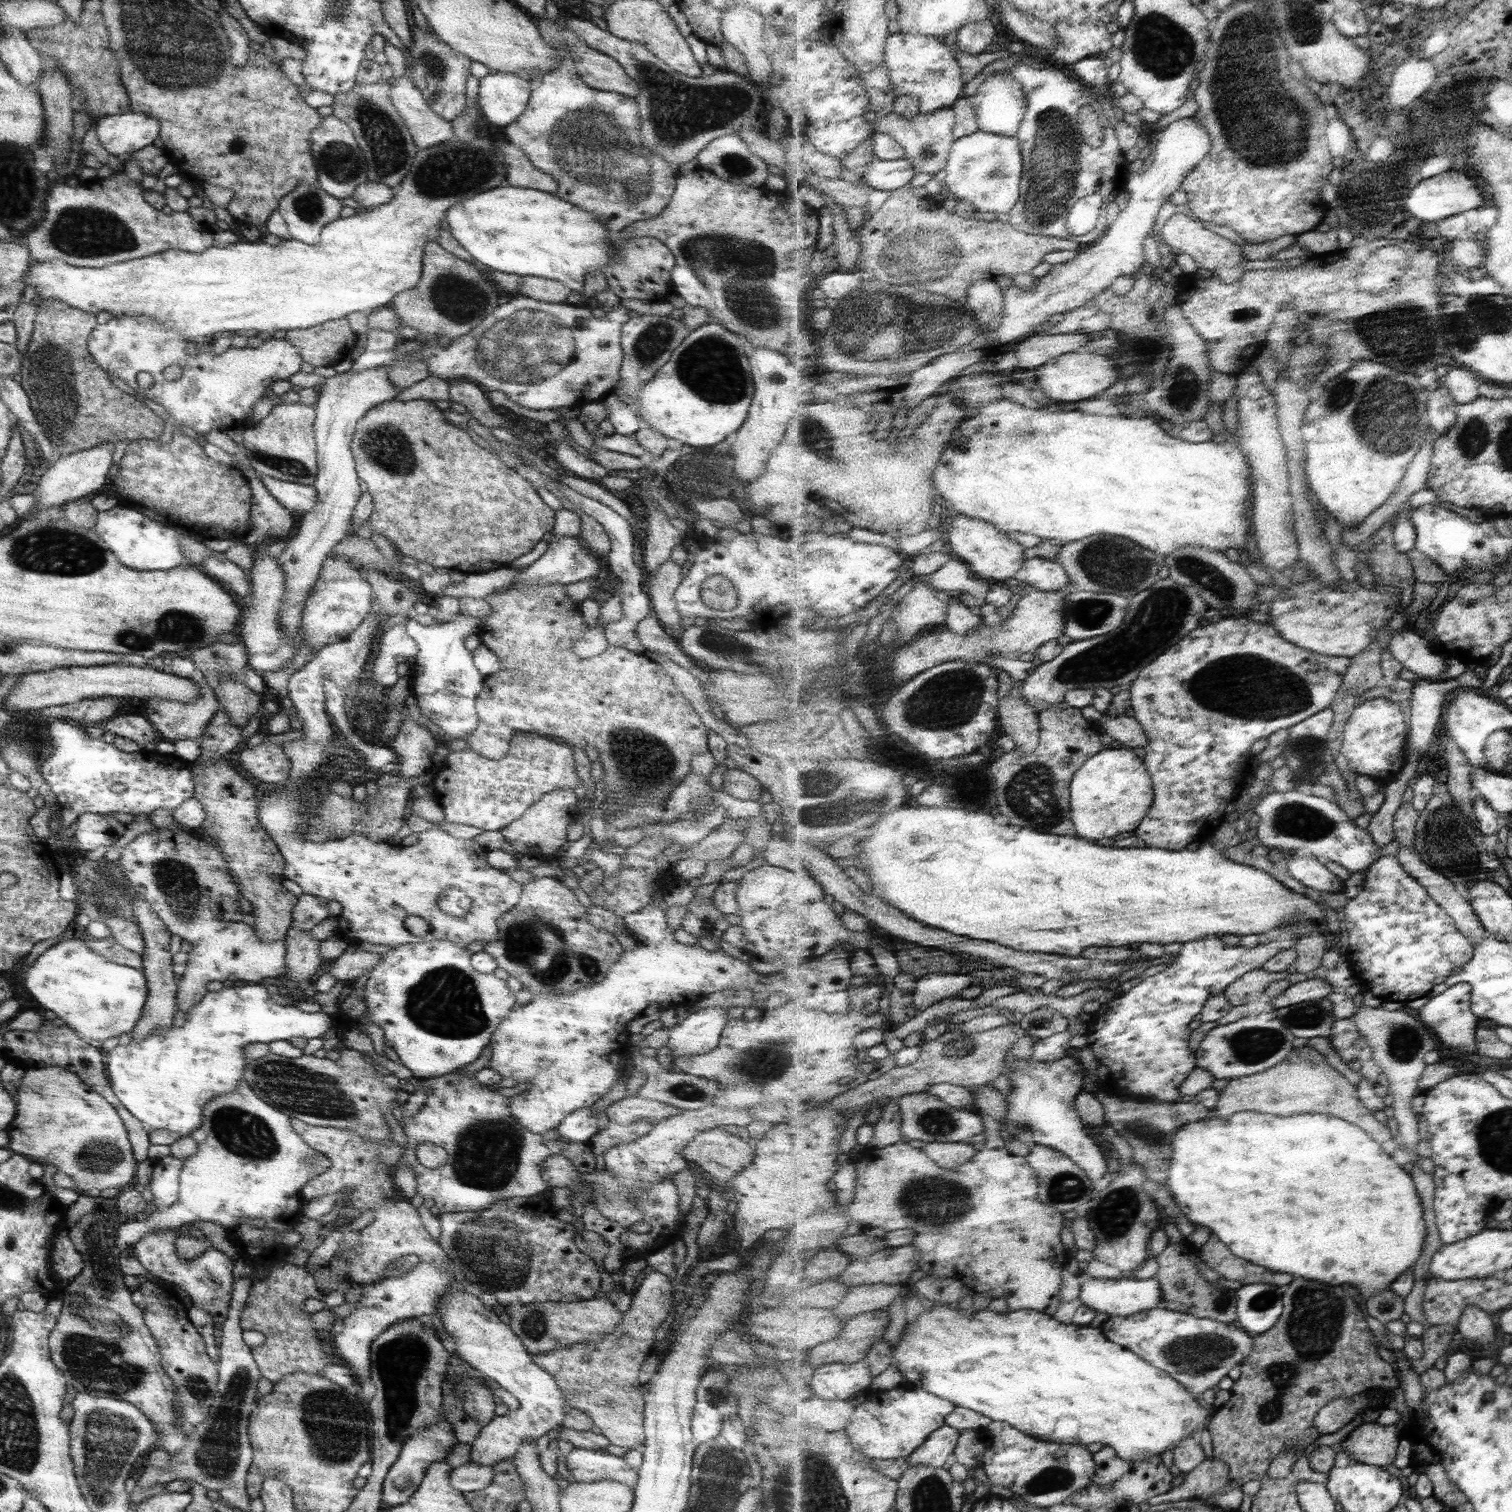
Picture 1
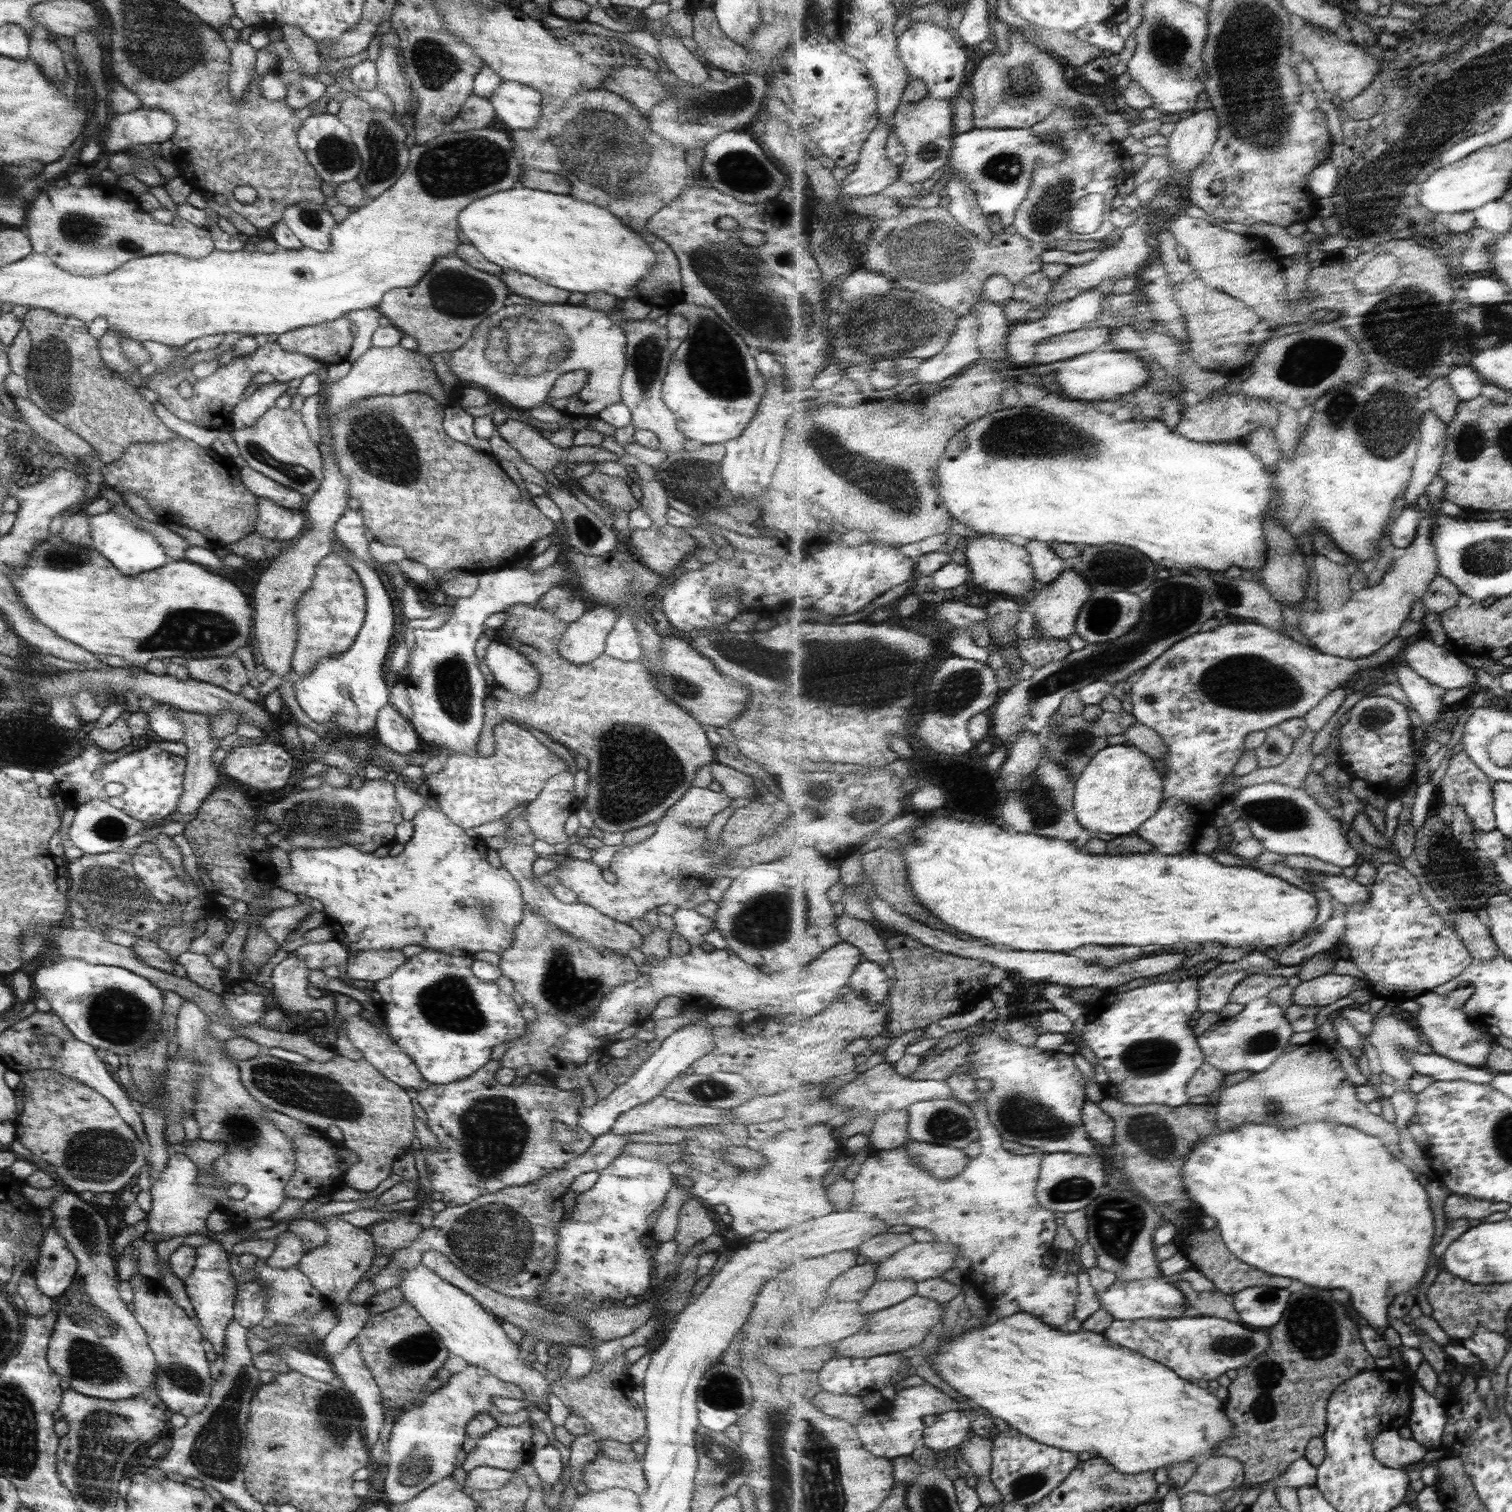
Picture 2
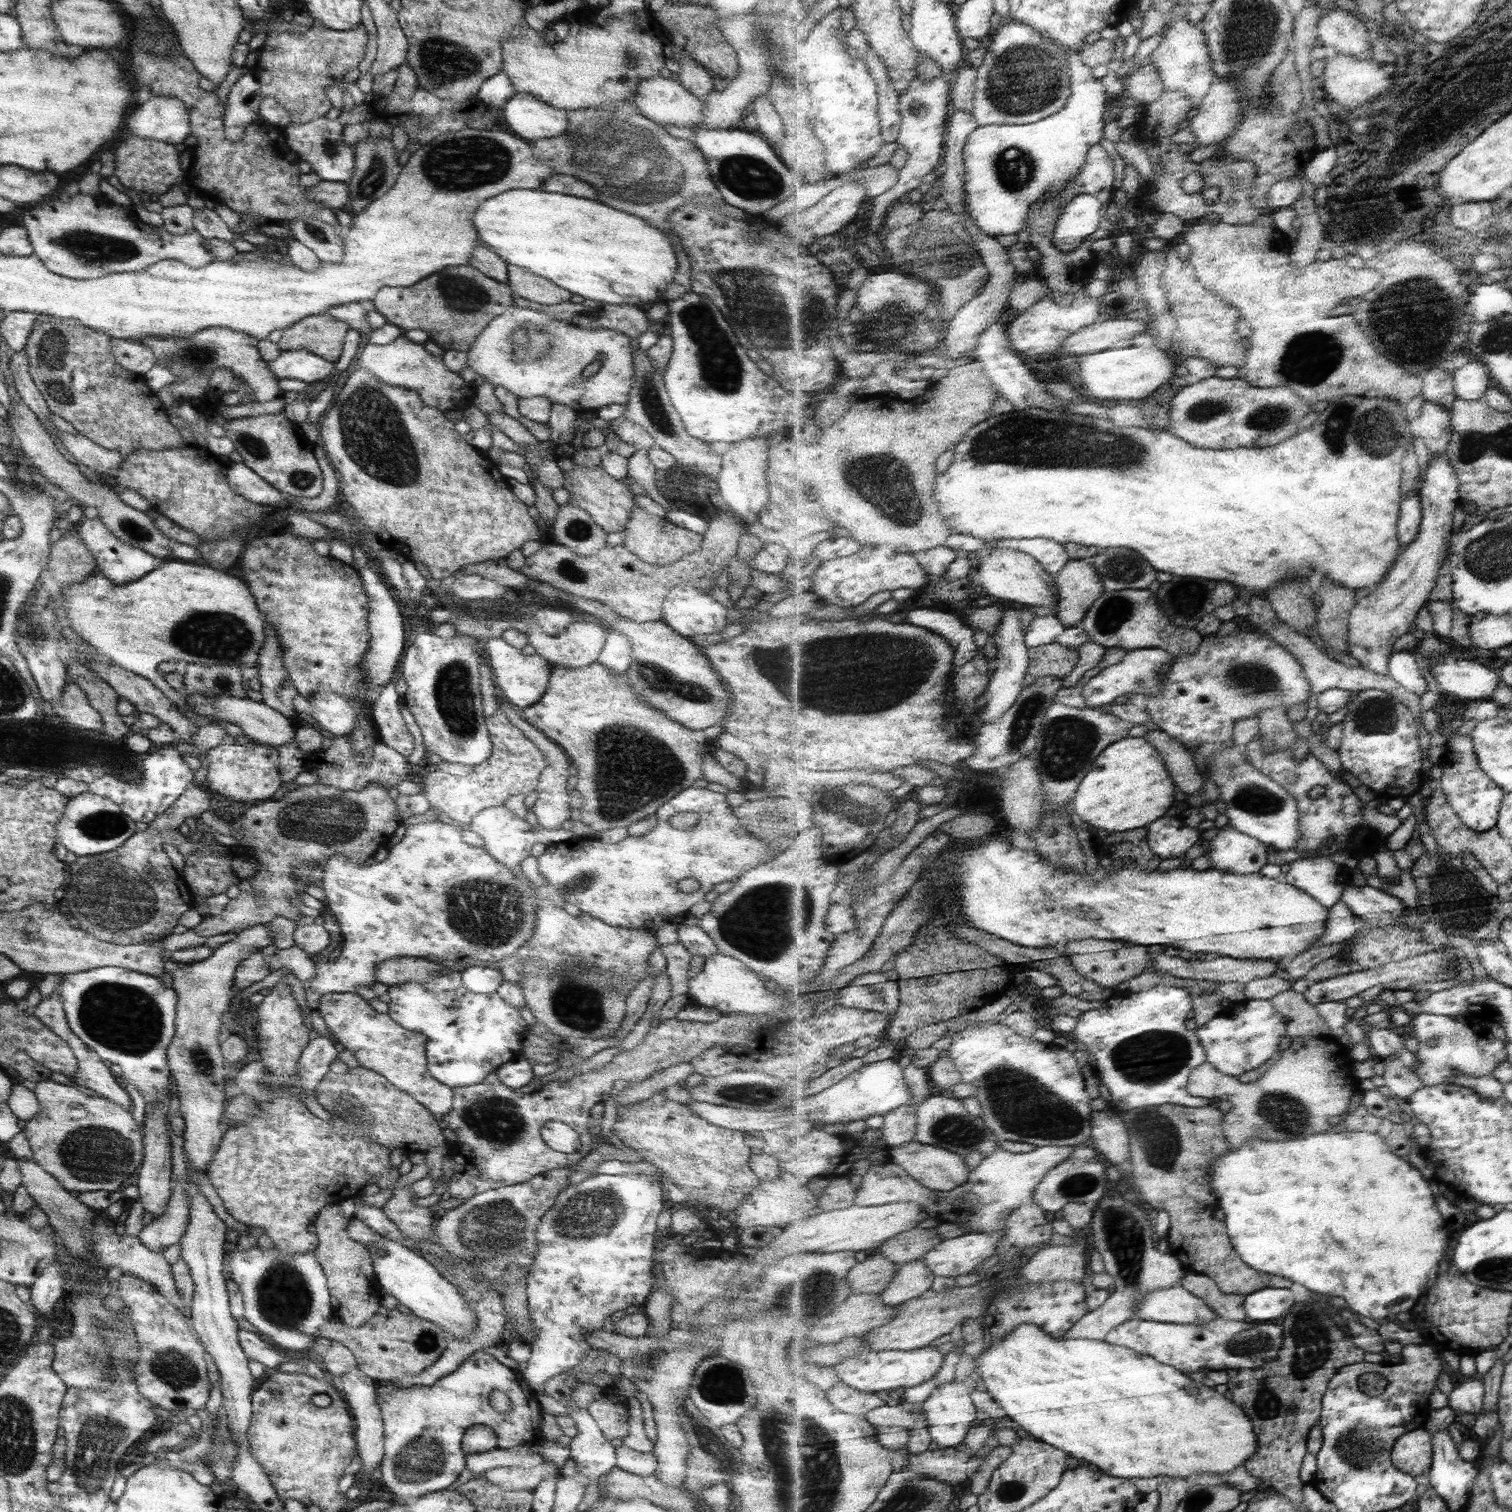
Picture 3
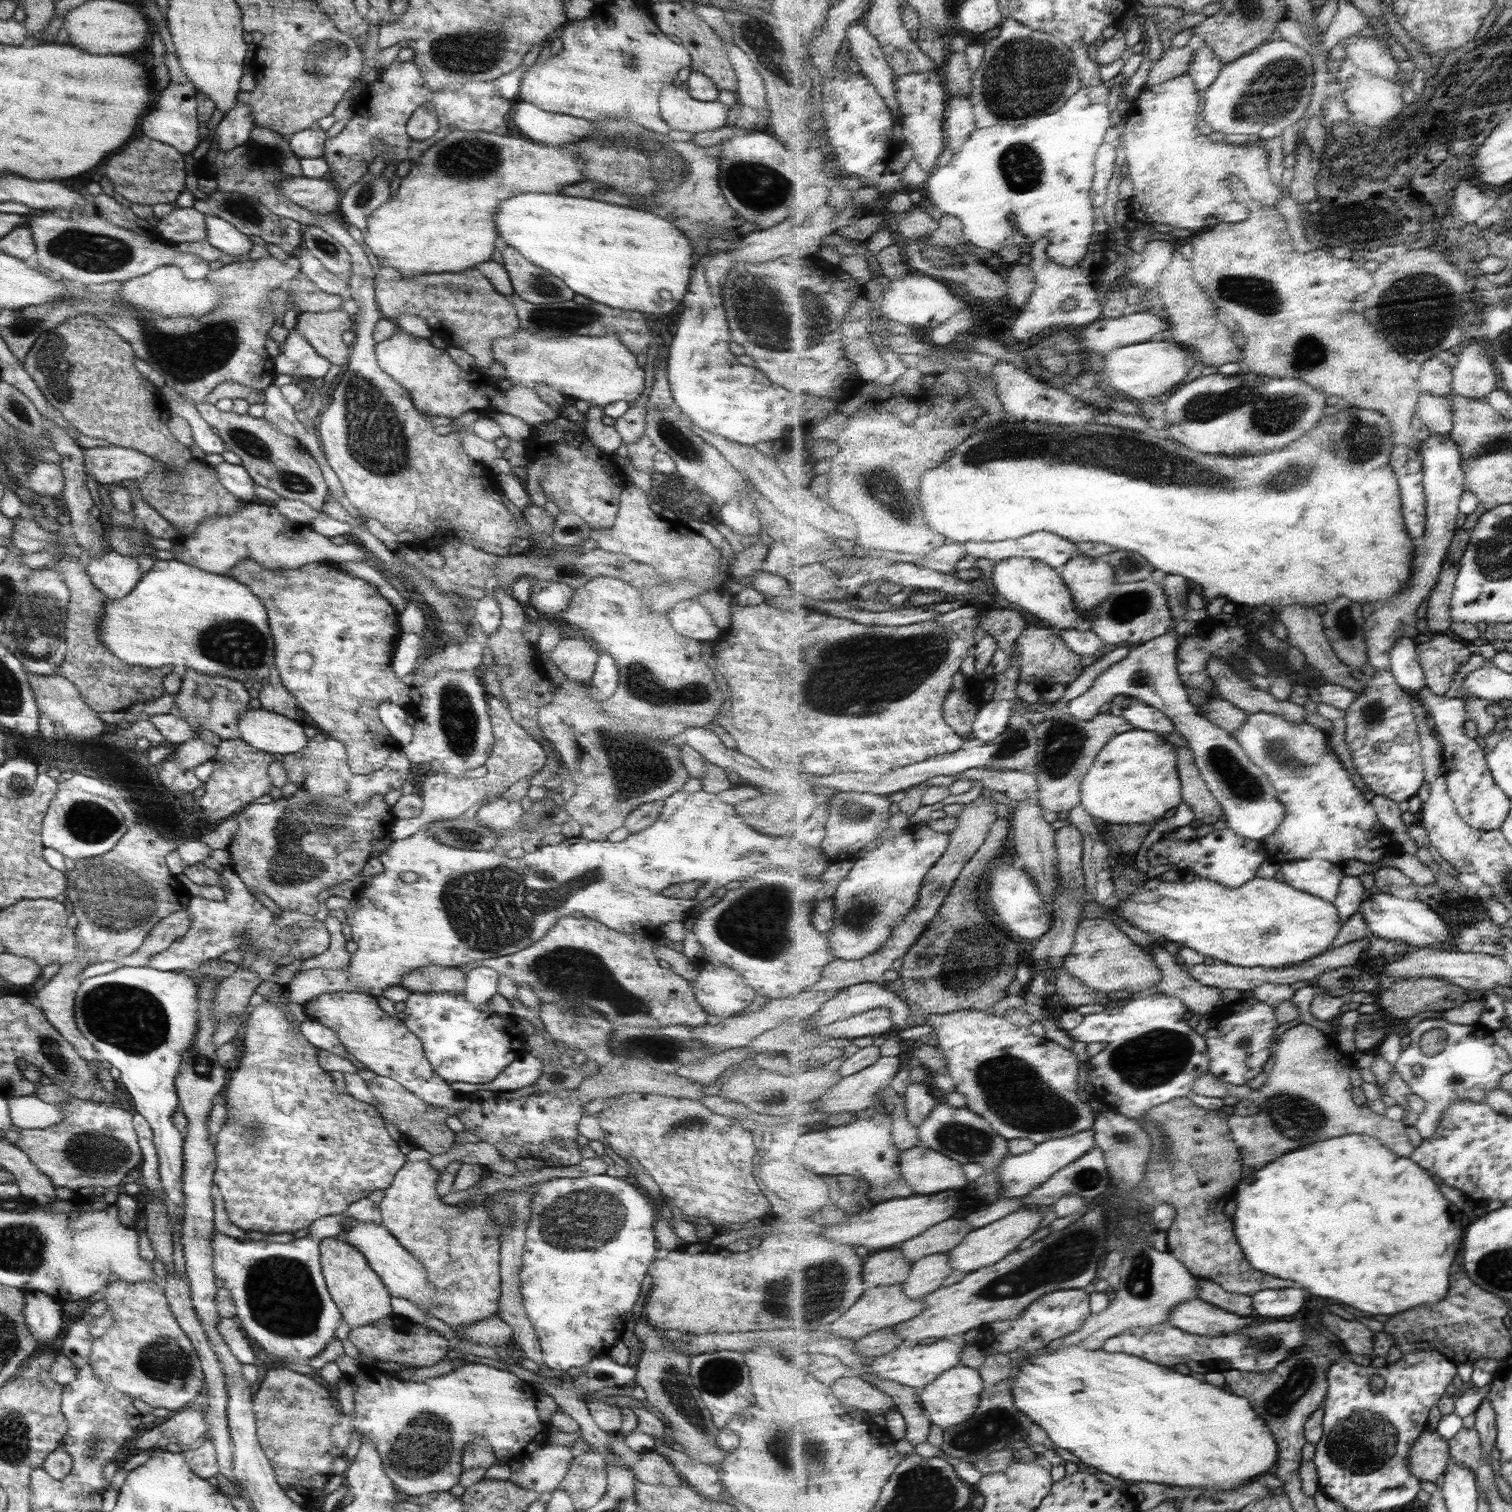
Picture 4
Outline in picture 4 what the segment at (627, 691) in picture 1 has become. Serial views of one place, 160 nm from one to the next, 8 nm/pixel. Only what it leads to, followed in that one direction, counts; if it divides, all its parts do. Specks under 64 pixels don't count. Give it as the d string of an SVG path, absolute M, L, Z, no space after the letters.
M569 680L556 687L554 698L535 713L535 723L542 730L542 737L558 758L560 766L567 770L574 782L575 790L565 801L564 810L580 826L581 838L589 841L606 840L607 834L622 826L626 816L636 806L667 798L679 790L689 778L679 760L679 751L674 740L655 739L644 733L627 733L621 720L609 719L601 711L601 702L593 695L590 682Z

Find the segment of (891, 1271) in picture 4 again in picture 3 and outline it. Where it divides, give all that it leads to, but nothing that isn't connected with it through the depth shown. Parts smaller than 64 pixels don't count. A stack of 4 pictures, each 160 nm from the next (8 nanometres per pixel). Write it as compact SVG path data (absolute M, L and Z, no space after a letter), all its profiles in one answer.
M869 1253L866 1259L858 1262L847 1275L850 1294L881 1294L894 1280L900 1264L889 1260L883 1253Z

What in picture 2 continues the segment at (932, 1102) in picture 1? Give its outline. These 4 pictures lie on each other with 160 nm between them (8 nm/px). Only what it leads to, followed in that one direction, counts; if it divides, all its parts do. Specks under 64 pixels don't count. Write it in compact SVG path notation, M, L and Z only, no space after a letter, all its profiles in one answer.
M957 1098L918 1102L907 1110L910 1114L909 1132L913 1141L964 1149L981 1140L978 1121L972 1108Z

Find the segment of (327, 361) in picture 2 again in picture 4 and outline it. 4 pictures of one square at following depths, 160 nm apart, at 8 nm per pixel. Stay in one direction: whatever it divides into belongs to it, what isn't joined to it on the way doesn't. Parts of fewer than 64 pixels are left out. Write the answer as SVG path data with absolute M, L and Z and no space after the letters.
M330 310L325 312L298 312L296 315L296 323L294 328L289 332L297 331L305 340L331 365L341 367L346 363L350 351L350 345L345 345L341 341L341 334L345 330L350 330L352 325L352 317L346 312L339 310Z

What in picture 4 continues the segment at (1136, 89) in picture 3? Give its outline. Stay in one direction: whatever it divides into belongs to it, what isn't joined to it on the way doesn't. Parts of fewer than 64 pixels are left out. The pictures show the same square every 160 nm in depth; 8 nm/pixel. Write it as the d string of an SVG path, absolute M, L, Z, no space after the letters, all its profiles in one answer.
M1193 43L1165 51L1161 58L1151 66L1145 86L1165 84L1178 76L1187 75L1195 55L1196 47Z

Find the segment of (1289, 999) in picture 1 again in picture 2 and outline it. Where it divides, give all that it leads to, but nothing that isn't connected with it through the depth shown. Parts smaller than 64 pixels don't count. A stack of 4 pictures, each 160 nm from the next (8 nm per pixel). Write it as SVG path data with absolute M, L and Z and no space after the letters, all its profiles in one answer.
M1329 973L1303 981L1296 986L1295 1005L1329 1006L1341 998L1353 996L1359 979L1351 975Z

